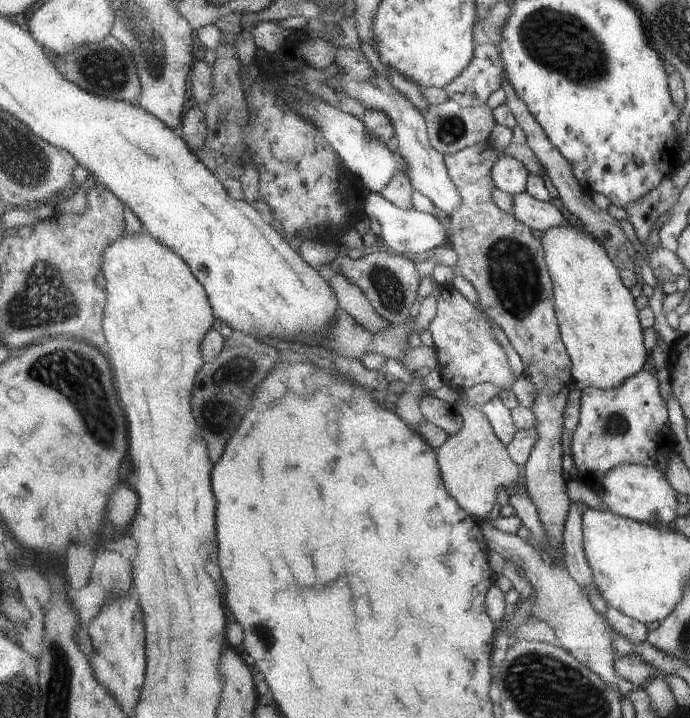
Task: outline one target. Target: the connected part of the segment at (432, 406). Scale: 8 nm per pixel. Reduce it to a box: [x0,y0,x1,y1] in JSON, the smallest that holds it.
[420,395,464,437]

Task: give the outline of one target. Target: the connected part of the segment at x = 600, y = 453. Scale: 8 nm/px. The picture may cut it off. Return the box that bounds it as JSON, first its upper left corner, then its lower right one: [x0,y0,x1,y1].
[571,370,672,490]

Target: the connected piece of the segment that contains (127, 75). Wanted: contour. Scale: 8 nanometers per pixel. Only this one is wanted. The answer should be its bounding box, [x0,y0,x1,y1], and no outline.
[55,34,142,105]

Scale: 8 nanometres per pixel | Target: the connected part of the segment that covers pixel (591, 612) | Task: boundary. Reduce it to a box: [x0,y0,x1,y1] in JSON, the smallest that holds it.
[476,519,618,692]

